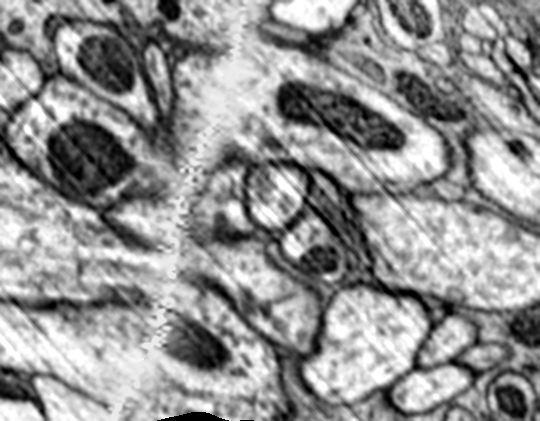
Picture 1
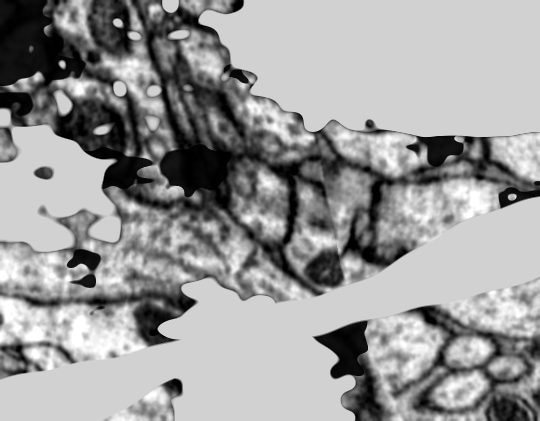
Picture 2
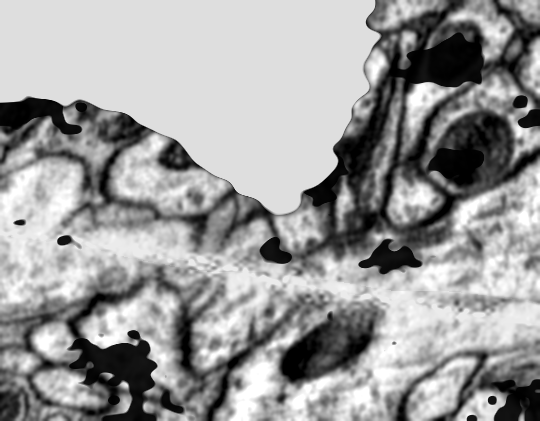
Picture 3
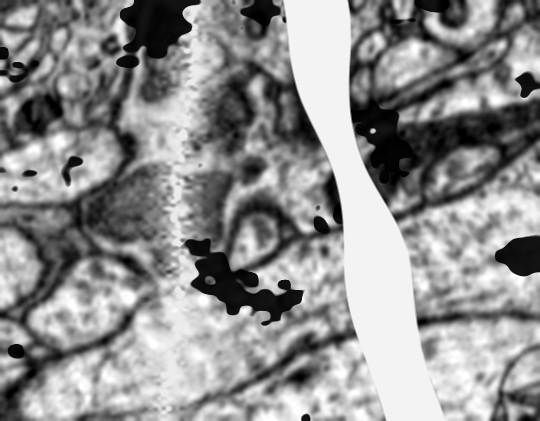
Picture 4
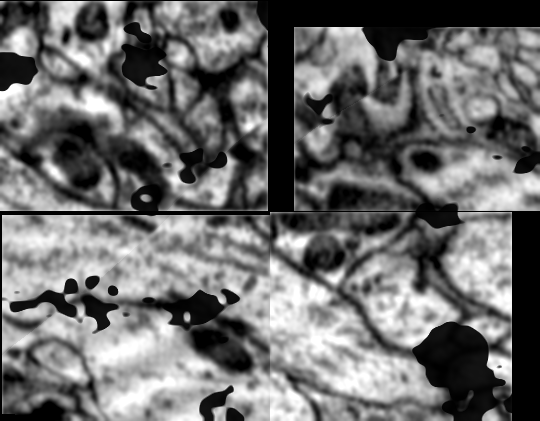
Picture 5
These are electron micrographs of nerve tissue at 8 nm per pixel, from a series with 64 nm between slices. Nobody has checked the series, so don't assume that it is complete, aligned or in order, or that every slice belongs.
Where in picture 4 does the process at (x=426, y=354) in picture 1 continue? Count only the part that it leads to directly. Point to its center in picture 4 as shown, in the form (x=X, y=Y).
(x=1, y=334)

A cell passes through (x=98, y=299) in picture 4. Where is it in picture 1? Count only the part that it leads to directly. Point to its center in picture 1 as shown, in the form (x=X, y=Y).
(x=369, y=338)

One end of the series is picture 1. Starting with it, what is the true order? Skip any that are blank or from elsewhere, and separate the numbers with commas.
1, 3, 2, 5, 4

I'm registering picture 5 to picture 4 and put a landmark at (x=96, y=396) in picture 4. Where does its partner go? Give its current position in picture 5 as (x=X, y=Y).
(x=405, y=392)

